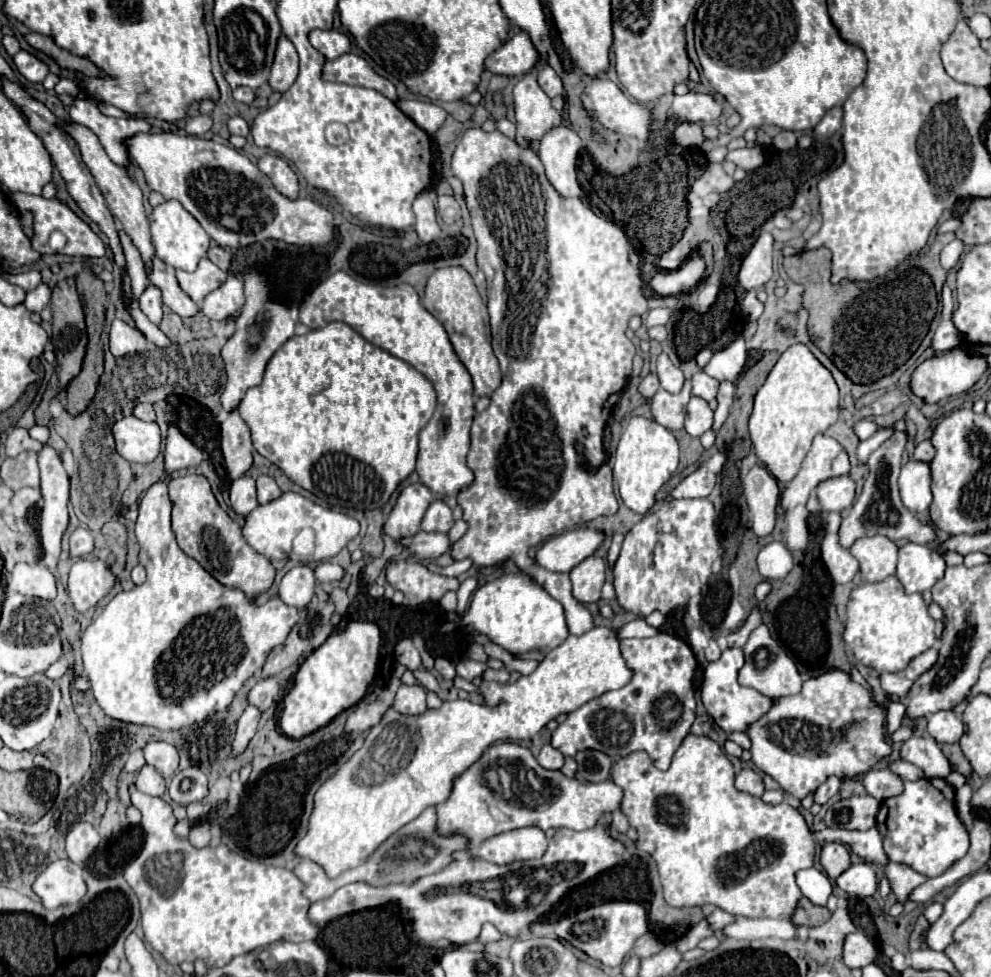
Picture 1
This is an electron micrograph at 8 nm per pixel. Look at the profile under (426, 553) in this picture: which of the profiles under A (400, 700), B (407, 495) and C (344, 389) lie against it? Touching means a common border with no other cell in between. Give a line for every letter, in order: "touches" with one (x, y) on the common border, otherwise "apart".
A: apart
B: touches (410, 536)
C: apart

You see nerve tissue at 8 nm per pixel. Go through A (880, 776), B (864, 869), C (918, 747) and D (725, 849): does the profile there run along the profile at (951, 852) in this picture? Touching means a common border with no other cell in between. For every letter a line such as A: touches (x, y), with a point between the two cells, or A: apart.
A: touches (896, 795)
B: apart
C: touches (935, 777)
D: touches (882, 842)

